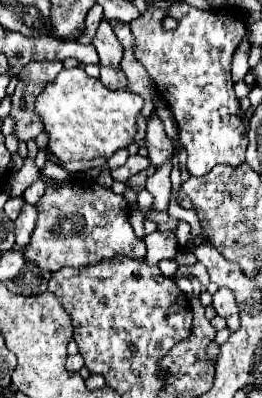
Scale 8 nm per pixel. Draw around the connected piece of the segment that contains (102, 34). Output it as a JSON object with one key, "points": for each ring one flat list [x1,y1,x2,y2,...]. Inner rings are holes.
{"points":[[103,19,99,23,99,29,91,41,99,53,99,59,101,59,101,65,119,65,121,57,123,57,123,47,119,45,111,25,107,19]]}

